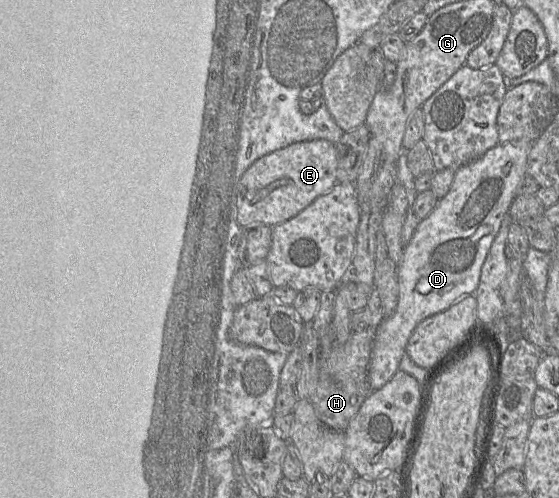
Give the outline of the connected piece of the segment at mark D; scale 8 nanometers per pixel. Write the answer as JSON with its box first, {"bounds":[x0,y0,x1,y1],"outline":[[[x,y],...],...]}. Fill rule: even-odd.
{"bounds":[369,141,533,390],"outline":[[[527,141],[499,143],[483,156],[455,171],[449,192],[433,211],[420,221],[409,244],[405,246],[398,265],[398,304],[390,317],[385,317],[376,329],[369,362],[369,381],[372,390],[387,384],[399,370],[409,338],[415,327],[425,318],[449,308],[463,296],[474,294],[480,279],[481,268],[497,236],[502,221],[509,214],[511,203],[518,195],[518,187],[527,174],[528,154],[533,143]]]}

